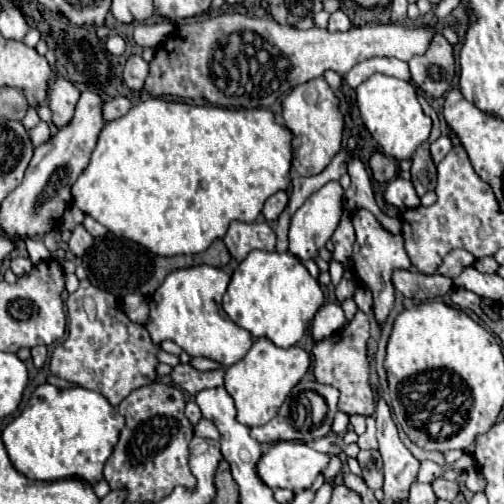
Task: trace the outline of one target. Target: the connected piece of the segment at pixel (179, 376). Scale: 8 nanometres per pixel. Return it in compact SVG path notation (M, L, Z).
M177 365L171 371L171 379L173 383L177 383L181 389L189 391L189 393L199 393L203 389L211 389L211 387L221 387L223 385L223 377L225 371L223 369L213 369L213 371L195 371L191 365Z

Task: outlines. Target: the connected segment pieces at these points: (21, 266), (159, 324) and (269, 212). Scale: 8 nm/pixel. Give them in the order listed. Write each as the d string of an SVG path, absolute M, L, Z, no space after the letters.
M15 257L15 259L11 259L9 267L11 267L11 271L13 271L15 275L27 275L27 273L33 269L33 263L31 263L31 259Z
M197 265L169 273L149 301L151 313L145 327L151 335L151 341L159 345L161 341L171 339L191 357L207 357L225 369L243 359L253 345L253 335L233 323L221 307L229 279L231 277L223 269L211 265Z
M277 191L275 195L271 195L267 199L267 203L263 207L263 215L265 215L267 221L273 221L283 213L285 207L287 207L287 193L285 191Z

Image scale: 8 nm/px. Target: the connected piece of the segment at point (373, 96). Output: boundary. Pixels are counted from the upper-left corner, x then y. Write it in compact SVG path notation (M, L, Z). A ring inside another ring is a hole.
M375 73L371 79L357 87L357 105L365 127L387 157L399 161L409 159L431 133L431 119L423 113L415 95L415 87L397 77Z

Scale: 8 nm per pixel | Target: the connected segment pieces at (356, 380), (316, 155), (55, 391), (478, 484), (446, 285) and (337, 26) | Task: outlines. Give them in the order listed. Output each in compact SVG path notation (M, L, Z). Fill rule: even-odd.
M357 311L355 317L331 337L317 341L313 347L313 373L319 383L333 385L339 389L339 411L353 415L373 415L375 413L375 395L369 383L369 361L367 361L367 341L369 341L369 317L363 311Z
M323 77L311 79L299 87L293 87L291 93L283 99L283 119L285 127L291 131L291 153L293 153L293 169L303 175L319 175L329 161L341 151L343 141L343 113L339 111L339 99L333 89L325 83Z
M43 383L33 391L27 407L5 427L1 437L11 463L29 479L57 481L75 477L97 485L103 479L103 465L113 453L123 427L125 419L101 393L83 387L59 389Z
M469 471L465 485L467 485L469 491L477 493L477 491L483 491L485 489L485 479L483 479L483 475L479 471Z
M397 269L393 271L391 277L393 285L397 291L401 291L405 297L415 299L415 301L429 301L445 295L453 287L453 279L445 275L423 275L423 273L413 273L407 269Z
M335 11L329 17L329 31L349 31L351 29L351 21L343 11Z

